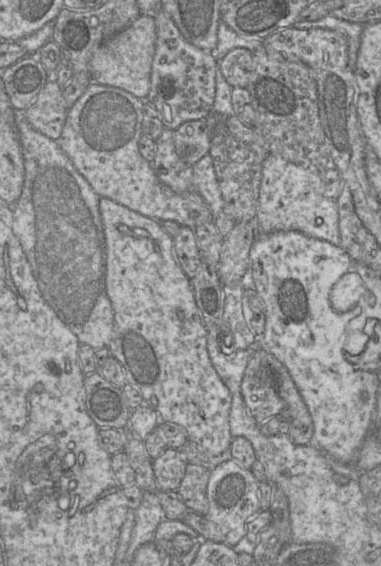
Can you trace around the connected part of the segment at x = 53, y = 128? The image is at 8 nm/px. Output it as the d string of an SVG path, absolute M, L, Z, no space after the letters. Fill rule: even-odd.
M47 81L25 110L25 116L34 129L56 141L61 136L68 110L63 90L56 81Z

